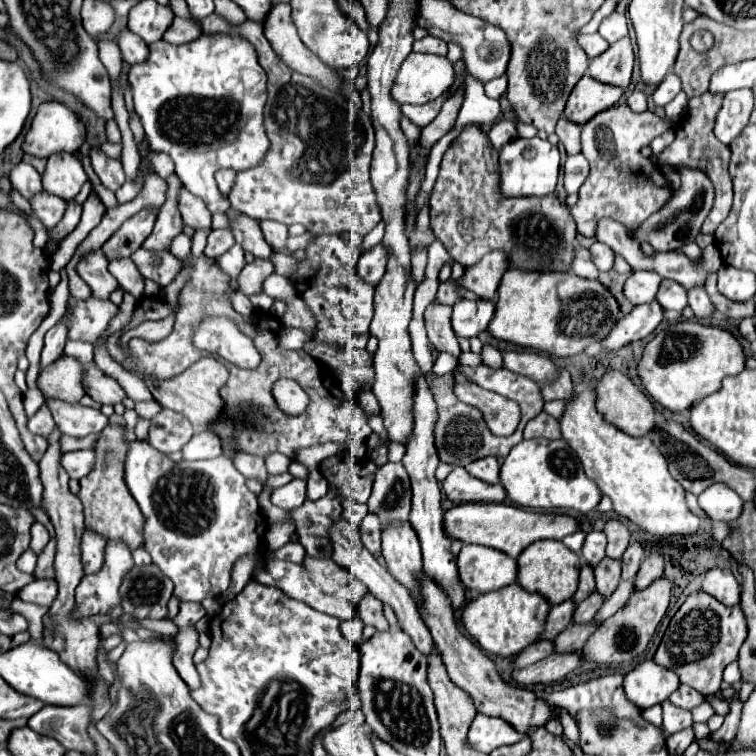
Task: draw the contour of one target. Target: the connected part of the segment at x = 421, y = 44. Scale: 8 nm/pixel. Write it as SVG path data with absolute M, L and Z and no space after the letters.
M423 37L413 43L413 51L417 53L437 53L437 55L447 55L447 43L437 39L437 37Z

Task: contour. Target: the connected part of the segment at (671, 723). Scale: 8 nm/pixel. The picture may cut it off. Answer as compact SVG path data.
M669 701L663 703L663 731L665 735L671 735L671 733L677 733L685 727L693 725L691 721L691 711L685 711L685 709L679 709L675 705L671 705Z

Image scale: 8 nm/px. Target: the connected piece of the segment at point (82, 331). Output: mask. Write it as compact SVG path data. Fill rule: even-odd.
M69 299L69 339L95 343L105 331L105 321L114 314L116 305L109 299Z

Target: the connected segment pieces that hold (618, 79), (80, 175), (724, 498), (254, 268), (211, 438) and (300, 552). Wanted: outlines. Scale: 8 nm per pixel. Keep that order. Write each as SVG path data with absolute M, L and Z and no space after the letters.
M623 37L621 41L613 43L605 53L589 61L589 75L601 83L627 87L631 81L633 71L633 47L631 39Z
M57 153L47 159L47 169L43 173L43 189L69 201L81 191L87 179L89 177L85 169L75 155Z
M715 483L699 495L699 507L707 511L711 519L717 521L733 521L743 507L741 497L723 483Z
M255 259L253 263L245 265L243 271L237 275L237 285L239 291L245 295L257 295L263 291L263 281L273 273L273 263L271 261L259 261Z
M195 433L191 441L183 447L185 461L203 461L221 455L221 441L213 433Z
M287 543L281 549L275 551L275 557L279 559L289 559L293 563L303 563L305 561L305 549L301 543Z

